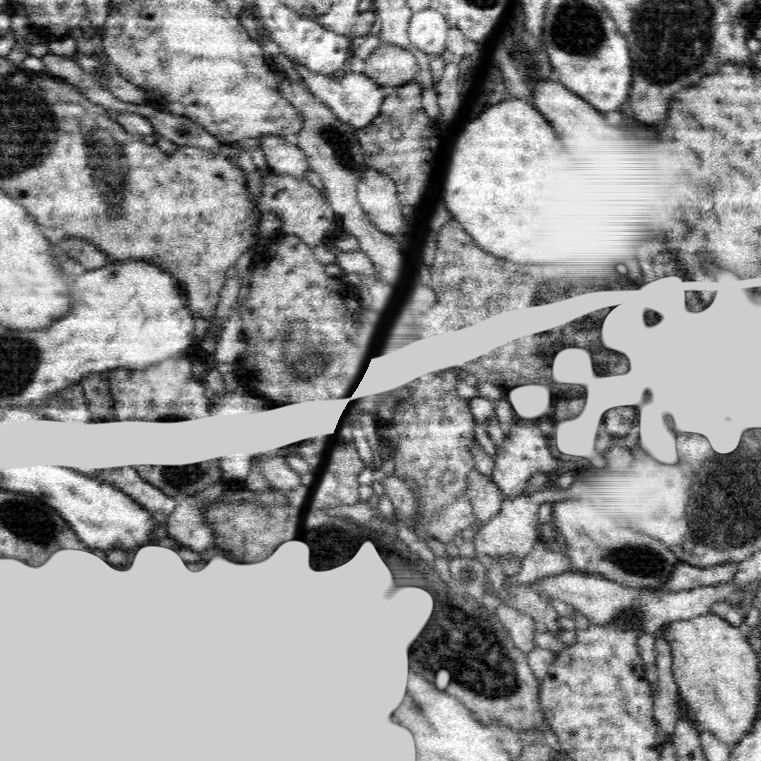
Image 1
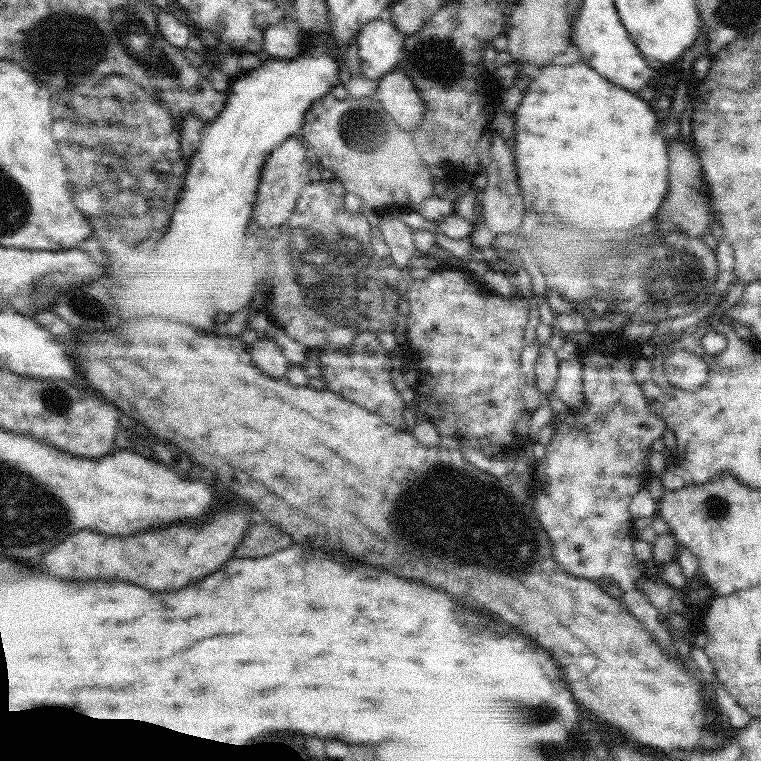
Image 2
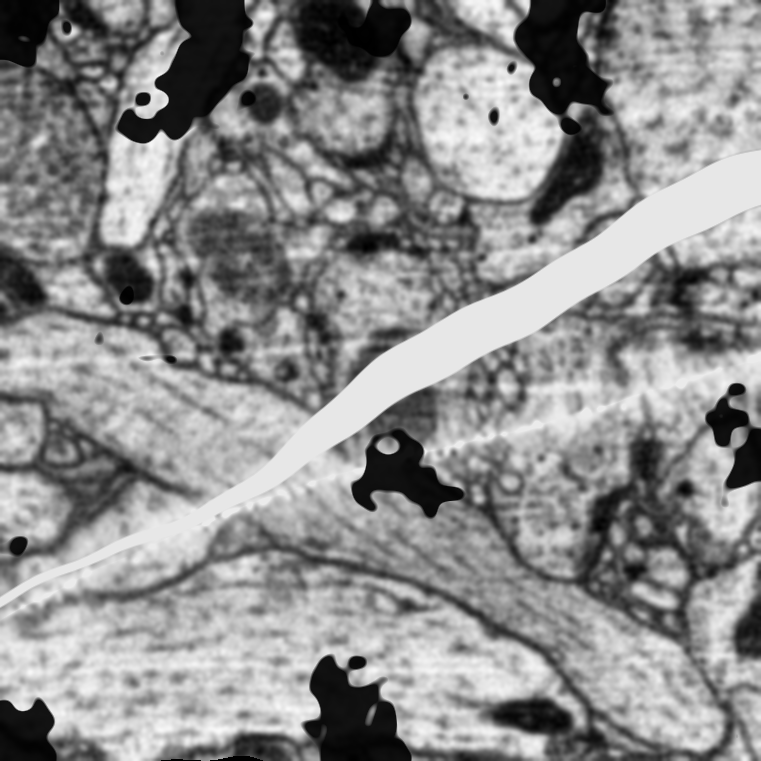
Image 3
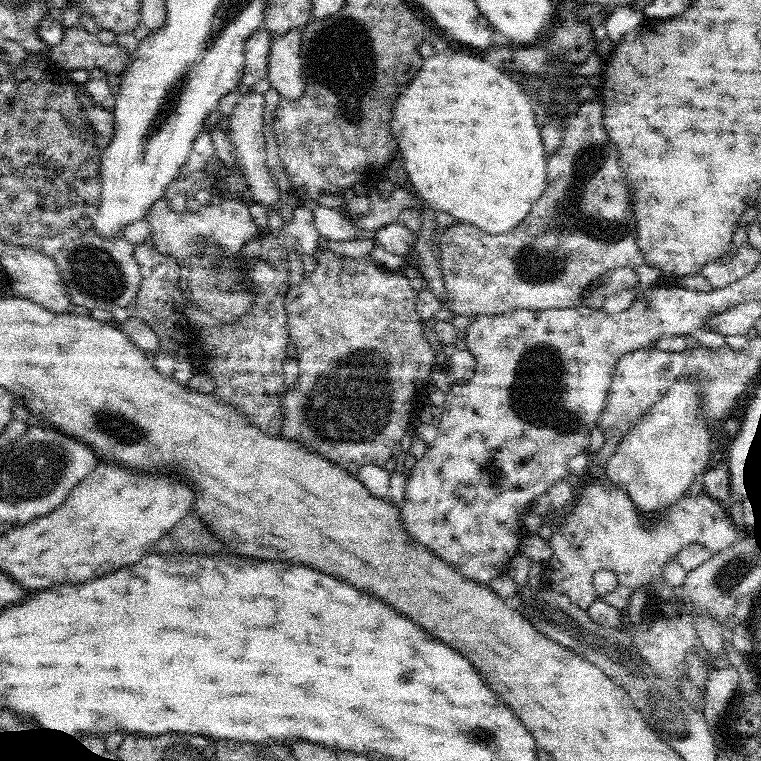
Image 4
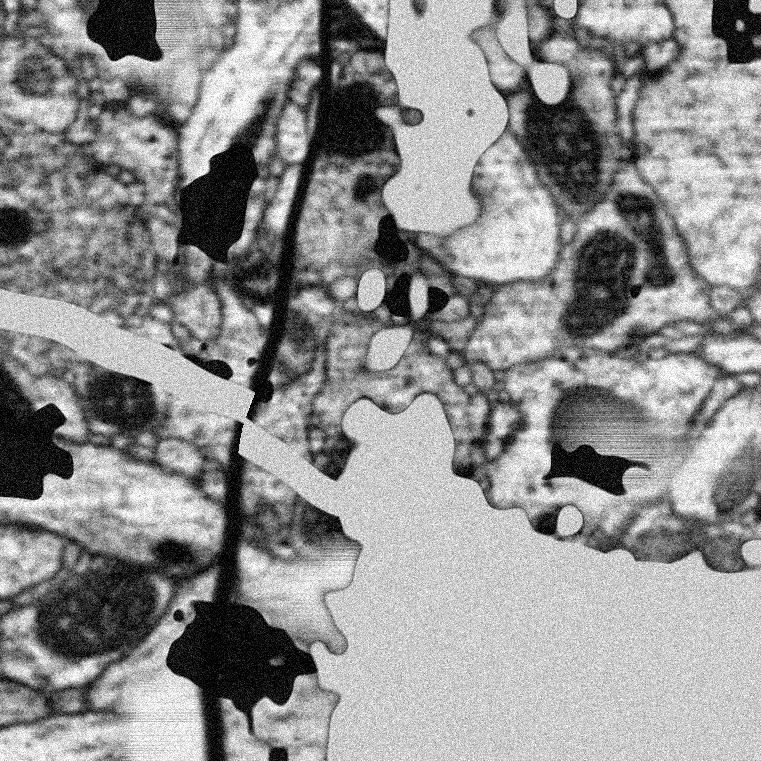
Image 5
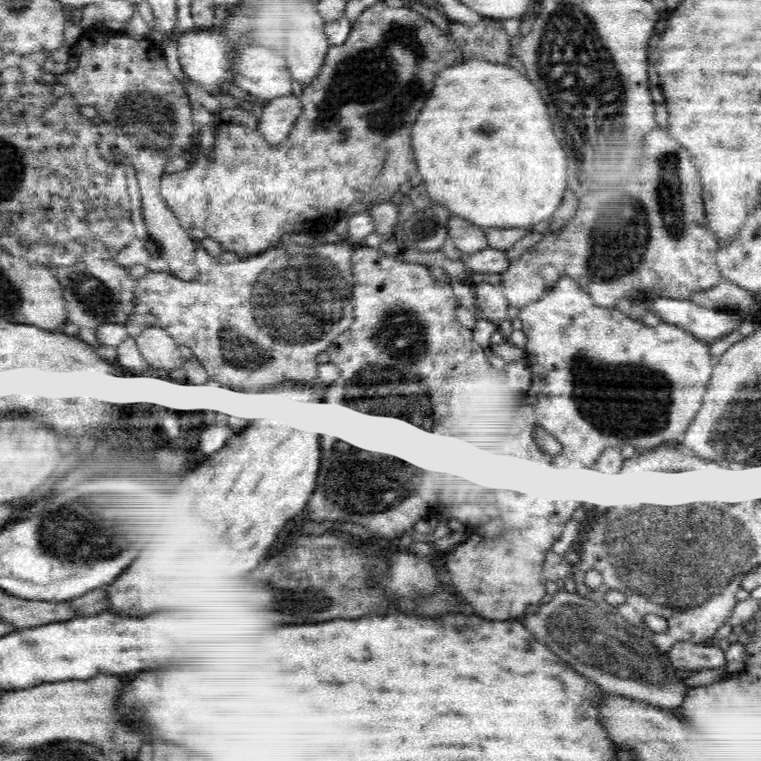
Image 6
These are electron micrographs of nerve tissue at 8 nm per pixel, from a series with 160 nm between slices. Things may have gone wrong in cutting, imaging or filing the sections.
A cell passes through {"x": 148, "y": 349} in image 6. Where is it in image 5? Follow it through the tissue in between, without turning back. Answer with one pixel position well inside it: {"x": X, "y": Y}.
{"x": 173, "y": 453}

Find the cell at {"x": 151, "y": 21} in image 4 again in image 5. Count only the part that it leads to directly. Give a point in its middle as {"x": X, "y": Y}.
{"x": 185, "y": 84}

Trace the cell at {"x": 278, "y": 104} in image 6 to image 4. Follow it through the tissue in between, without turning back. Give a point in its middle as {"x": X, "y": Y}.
{"x": 244, "y": 128}

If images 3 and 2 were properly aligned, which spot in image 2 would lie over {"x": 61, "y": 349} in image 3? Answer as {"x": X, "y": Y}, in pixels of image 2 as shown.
{"x": 136, "y": 335}

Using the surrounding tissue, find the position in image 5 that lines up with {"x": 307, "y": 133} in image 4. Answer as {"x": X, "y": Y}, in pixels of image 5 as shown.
{"x": 324, "y": 211}

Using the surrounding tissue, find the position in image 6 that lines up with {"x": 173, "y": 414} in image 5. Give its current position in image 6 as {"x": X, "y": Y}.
{"x": 167, "y": 328}

